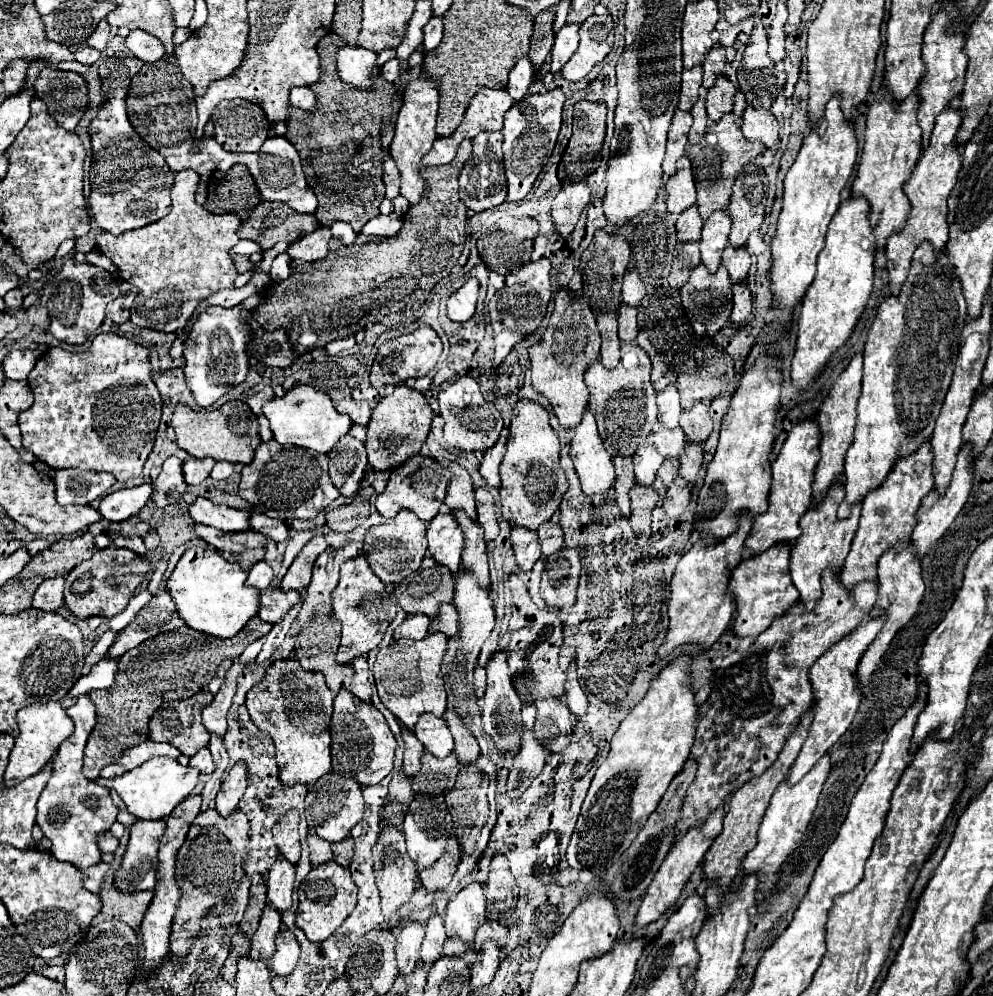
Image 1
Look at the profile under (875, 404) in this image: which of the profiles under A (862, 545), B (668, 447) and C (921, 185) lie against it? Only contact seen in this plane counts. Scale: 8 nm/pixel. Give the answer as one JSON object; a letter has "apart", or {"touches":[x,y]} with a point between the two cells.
{"A":{"touches":[891,467]},"B":"apart","C":{"touches":[911,259]}}

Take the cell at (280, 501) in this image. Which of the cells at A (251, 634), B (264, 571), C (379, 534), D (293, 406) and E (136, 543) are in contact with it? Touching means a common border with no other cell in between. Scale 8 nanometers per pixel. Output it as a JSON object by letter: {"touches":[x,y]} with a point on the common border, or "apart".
{"A":"apart","B":"apart","C":"apart","D":{"touches":[299,446]},"E":"apart"}

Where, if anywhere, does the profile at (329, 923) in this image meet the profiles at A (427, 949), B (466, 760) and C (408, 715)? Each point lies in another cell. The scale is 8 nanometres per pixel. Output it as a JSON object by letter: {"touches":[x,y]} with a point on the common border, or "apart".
{"A":"apart","B":"apart","C":"apart"}

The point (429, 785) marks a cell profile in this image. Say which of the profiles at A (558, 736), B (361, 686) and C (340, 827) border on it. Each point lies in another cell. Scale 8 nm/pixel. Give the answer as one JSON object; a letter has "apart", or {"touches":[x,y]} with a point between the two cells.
{"A":"apart","B":"apart","C":"apart"}

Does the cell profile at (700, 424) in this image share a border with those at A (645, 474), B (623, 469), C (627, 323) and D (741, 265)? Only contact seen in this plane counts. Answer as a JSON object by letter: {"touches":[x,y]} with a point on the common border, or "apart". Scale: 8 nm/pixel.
{"A":"apart","B":"apart","C":"apart","D":"apart"}

